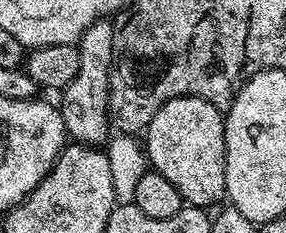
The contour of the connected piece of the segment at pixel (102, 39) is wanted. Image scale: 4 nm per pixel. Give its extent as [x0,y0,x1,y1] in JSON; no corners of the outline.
[58,20,116,148]

